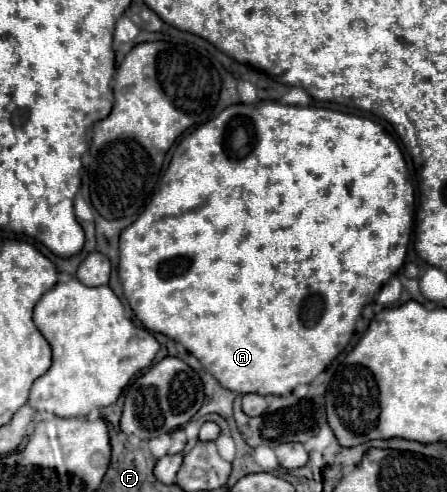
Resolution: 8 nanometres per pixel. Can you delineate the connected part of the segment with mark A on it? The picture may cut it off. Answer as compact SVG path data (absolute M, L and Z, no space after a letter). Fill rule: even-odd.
M279 102L233 104L217 118L183 136L149 206L121 232L119 278L123 294L147 330L181 342L231 392L255 392L261 396L291 394L295 386L309 384L319 376L347 348L363 306L373 302L377 290L399 272L407 254L415 210L415 192L403 154L381 124L363 116L315 106L285 106Z

